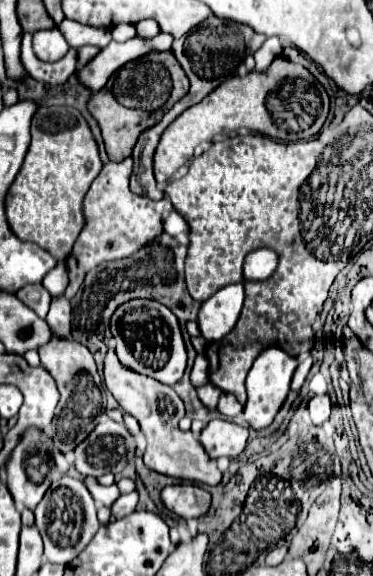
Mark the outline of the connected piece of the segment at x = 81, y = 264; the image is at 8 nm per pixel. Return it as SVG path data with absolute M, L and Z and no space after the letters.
M125 159L119 163L103 165L101 173L91 183L85 201L83 201L83 215L85 227L81 229L73 251L69 253L65 265L69 269L69 285L79 287L85 275L97 267L101 261L121 259L135 253L141 245L151 241L155 235L163 231L163 213L173 211L173 205L167 197L153 201L149 197L141 197L131 193L129 177L133 173L133 159Z

